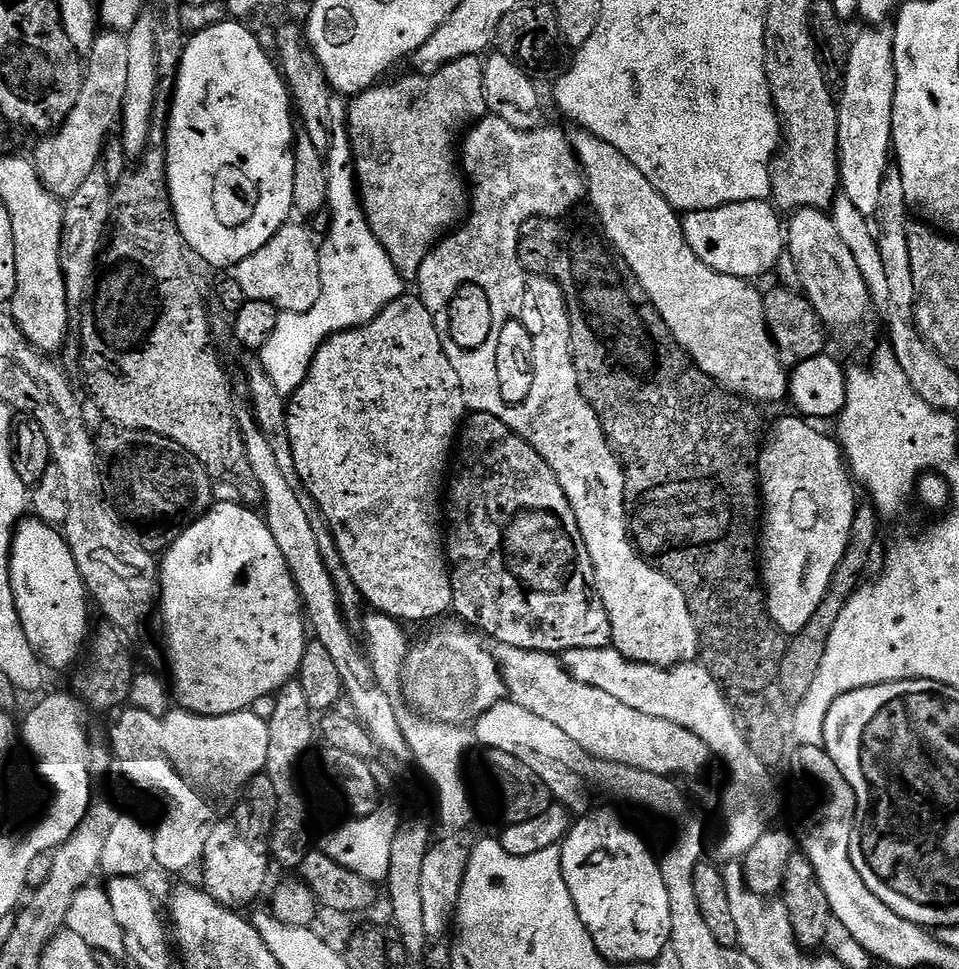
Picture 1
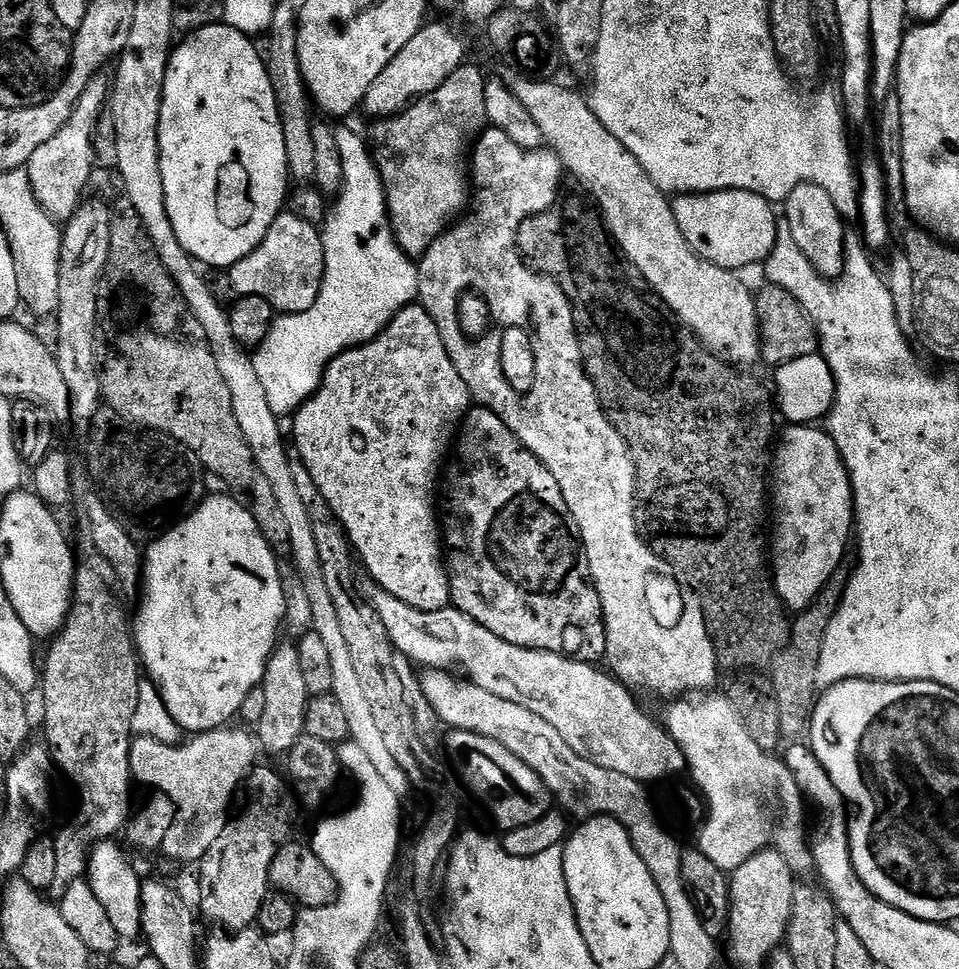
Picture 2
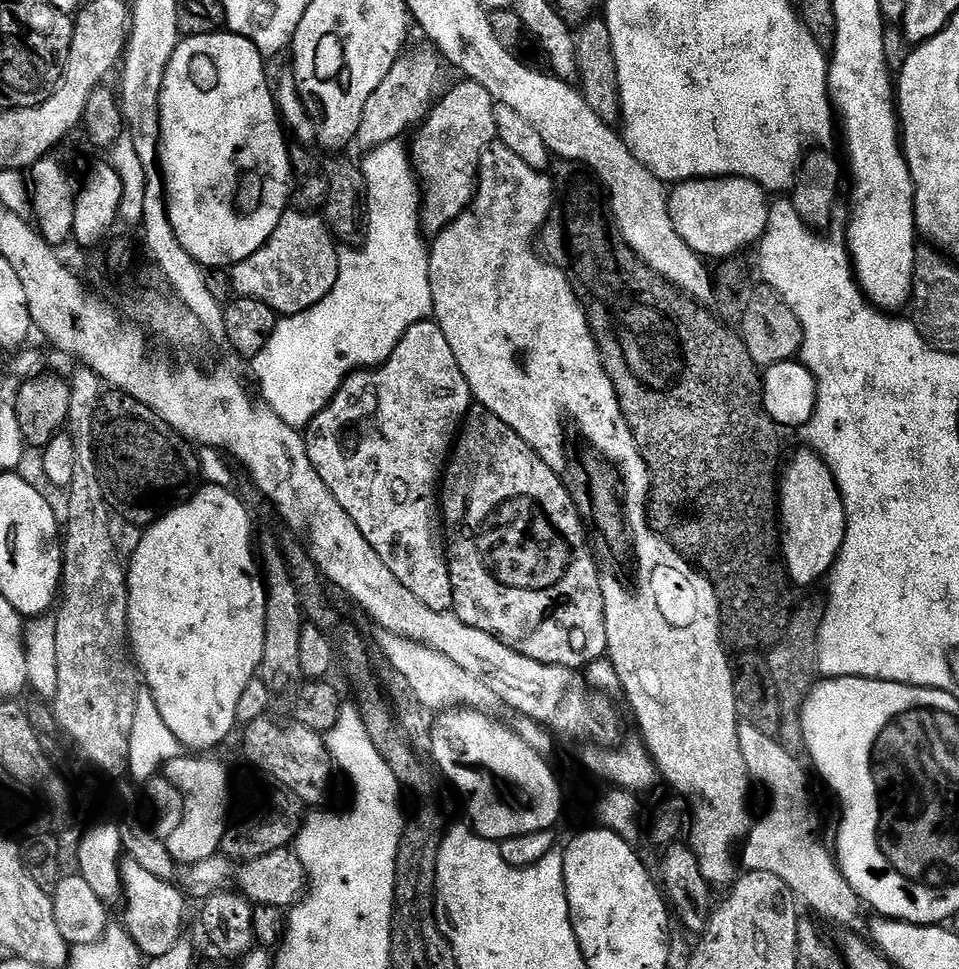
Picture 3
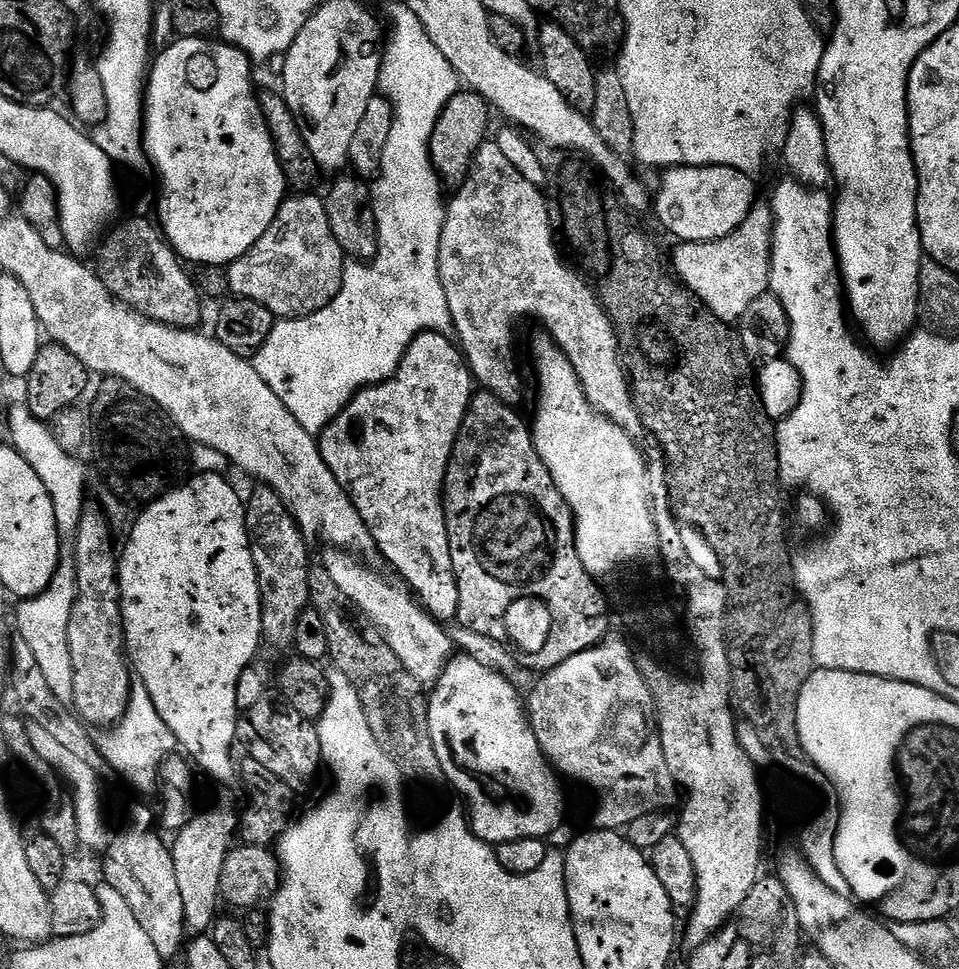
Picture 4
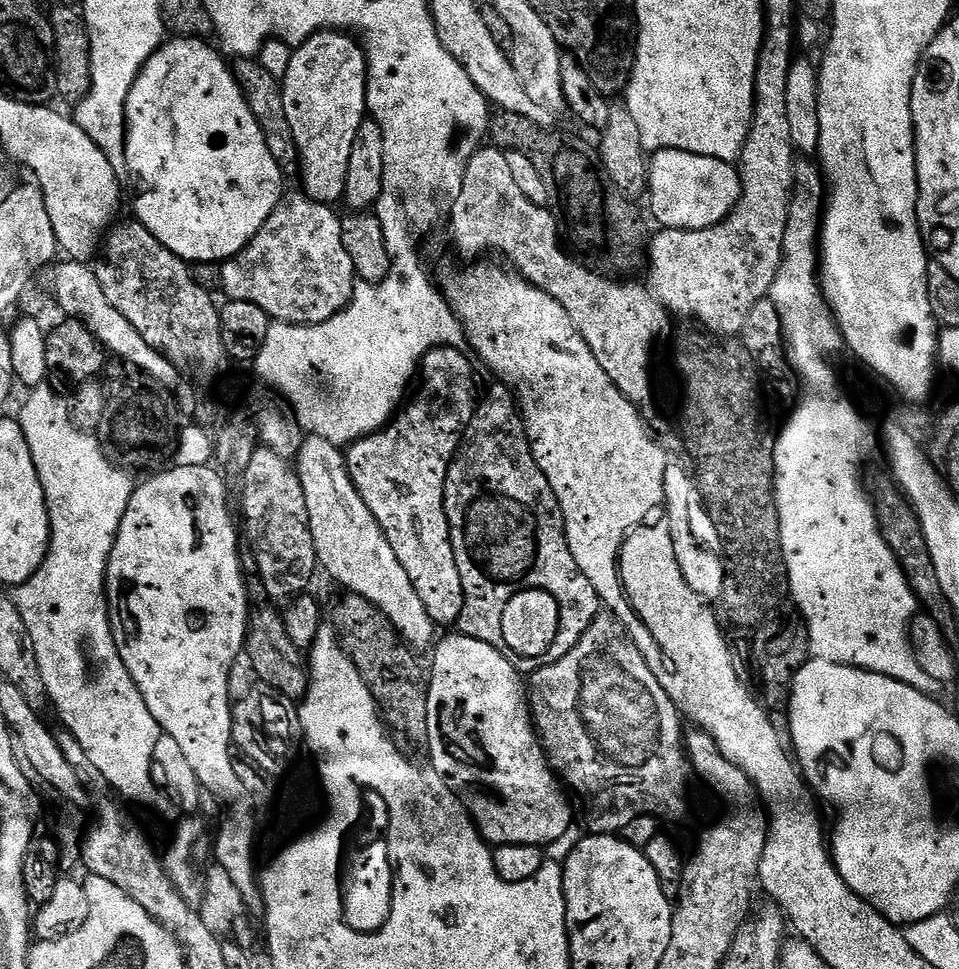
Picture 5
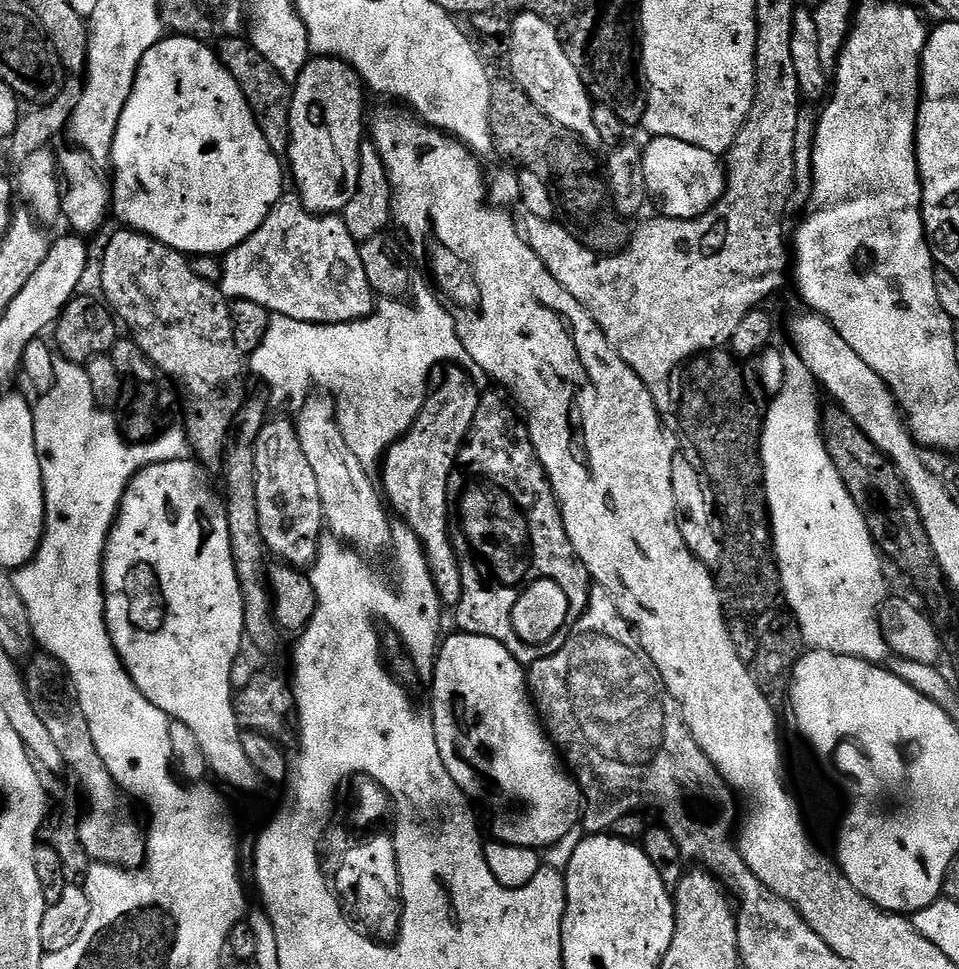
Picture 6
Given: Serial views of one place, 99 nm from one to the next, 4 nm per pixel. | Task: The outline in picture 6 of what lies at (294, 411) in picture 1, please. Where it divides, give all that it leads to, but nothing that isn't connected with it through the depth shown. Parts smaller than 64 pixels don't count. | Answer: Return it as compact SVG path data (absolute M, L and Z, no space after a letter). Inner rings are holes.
M452 366L445 372L448 373L441 378L440 385L429 391L418 419L384 453L382 492L391 511L400 515L399 519L424 545L424 554L440 592L441 605L455 606L462 598L462 576L452 549L452 539L448 537L448 479L474 422L482 392L472 385L475 384L473 377L460 367Z

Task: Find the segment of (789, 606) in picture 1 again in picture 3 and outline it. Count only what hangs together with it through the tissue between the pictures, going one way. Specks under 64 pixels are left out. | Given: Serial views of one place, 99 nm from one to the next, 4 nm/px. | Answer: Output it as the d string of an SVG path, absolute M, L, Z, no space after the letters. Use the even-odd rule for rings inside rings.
M807 446L800 449L783 465L782 475L778 480L778 537L782 563L788 572L788 579L793 585L816 584L825 579L836 564L846 538L846 510L836 485L830 466L826 466L824 457Z

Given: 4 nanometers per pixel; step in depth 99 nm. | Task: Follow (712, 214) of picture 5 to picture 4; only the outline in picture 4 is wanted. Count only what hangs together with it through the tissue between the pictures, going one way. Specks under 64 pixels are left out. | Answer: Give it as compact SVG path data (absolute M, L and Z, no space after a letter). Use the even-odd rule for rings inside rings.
M702 166L701 168L669 168L663 173L660 180L660 189L654 192L654 212L660 219L660 224L677 241L689 244L690 242L710 242L721 240L730 235L750 214L752 205L757 203L756 180L726 166Z

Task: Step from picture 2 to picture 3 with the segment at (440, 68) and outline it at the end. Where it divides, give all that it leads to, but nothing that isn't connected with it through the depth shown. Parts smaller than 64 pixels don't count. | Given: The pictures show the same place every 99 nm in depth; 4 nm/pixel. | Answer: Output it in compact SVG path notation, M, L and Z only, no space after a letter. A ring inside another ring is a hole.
M427 51L420 52L417 56L401 55L390 74L386 74L386 78L382 78L382 83L374 89L374 94L370 94L362 110L362 119L358 122L355 139L355 143L361 144L364 150L377 148L380 144L388 144L392 140L400 140L403 132L408 127L411 129L421 119L425 105L437 95L436 87L440 84L442 60L435 51Z

